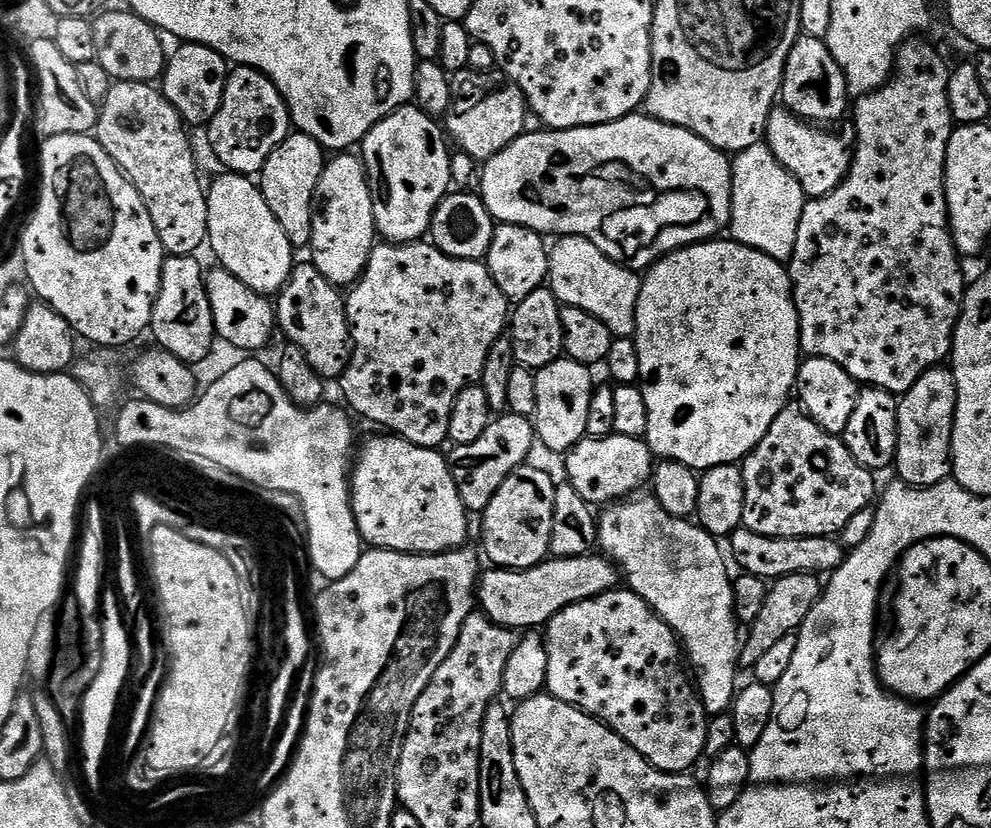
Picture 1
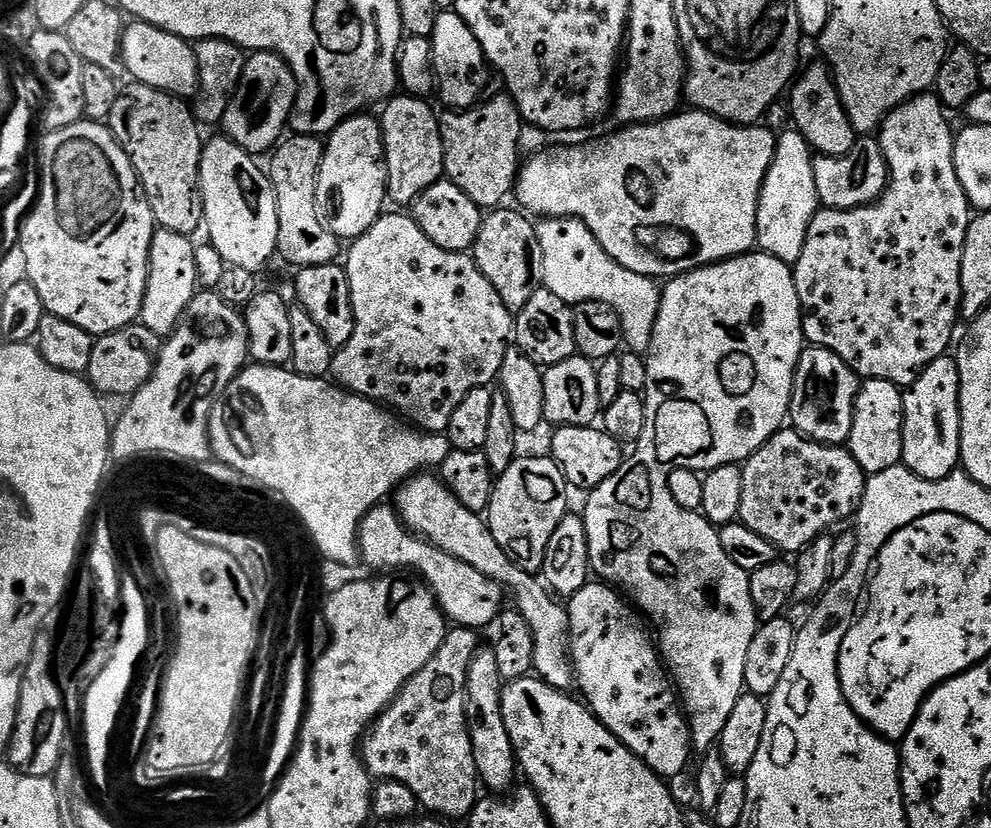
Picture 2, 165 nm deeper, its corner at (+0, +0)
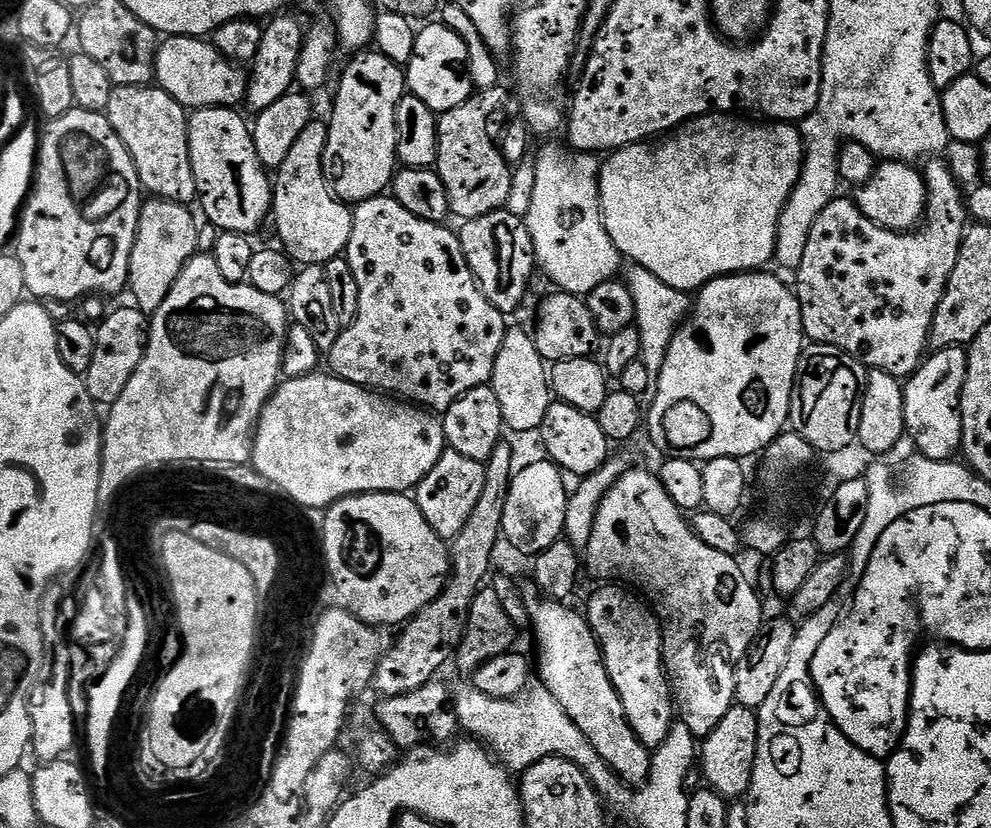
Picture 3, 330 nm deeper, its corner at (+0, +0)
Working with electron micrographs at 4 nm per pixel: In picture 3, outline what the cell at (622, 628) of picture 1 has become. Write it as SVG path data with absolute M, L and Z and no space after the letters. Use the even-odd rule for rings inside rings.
M600 586L588 600L586 619L600 641L604 665L622 698L634 734L655 750L666 742L674 723L674 693L664 671L662 621L639 595L631 596L627 591L631 592L624 586Z

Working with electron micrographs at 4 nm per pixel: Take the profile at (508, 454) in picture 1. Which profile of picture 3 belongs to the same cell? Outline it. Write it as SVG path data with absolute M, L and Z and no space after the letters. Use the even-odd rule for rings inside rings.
M445 450L434 470L430 470L430 474L426 474L426 478L416 485L414 499L422 510L422 518L430 522L430 526L444 541L451 542L460 533L462 526L466 526L474 506L478 506L482 486L486 486L486 470L481 461L466 458L466 454Z

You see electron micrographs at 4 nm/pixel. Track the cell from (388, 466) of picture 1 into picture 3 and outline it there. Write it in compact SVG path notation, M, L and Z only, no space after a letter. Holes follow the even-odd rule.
M528 582L524 584L523 596L525 608L528 611L528 623L530 631L536 635L536 644L540 647L540 668L538 664L538 674L544 678L543 687L548 689L552 697L562 706L573 720L574 725L585 734L590 740L590 745L598 750L602 756L617 773L623 782L629 786L643 786L648 782L648 775L652 770L653 753L634 734L630 722L626 718L626 710L622 706L622 698L610 678L610 674L604 665L604 654L600 651L600 641L596 638L591 626L588 625L587 619L580 616L572 608L567 608L568 604L553 600L551 596L545 596L535 583Z

